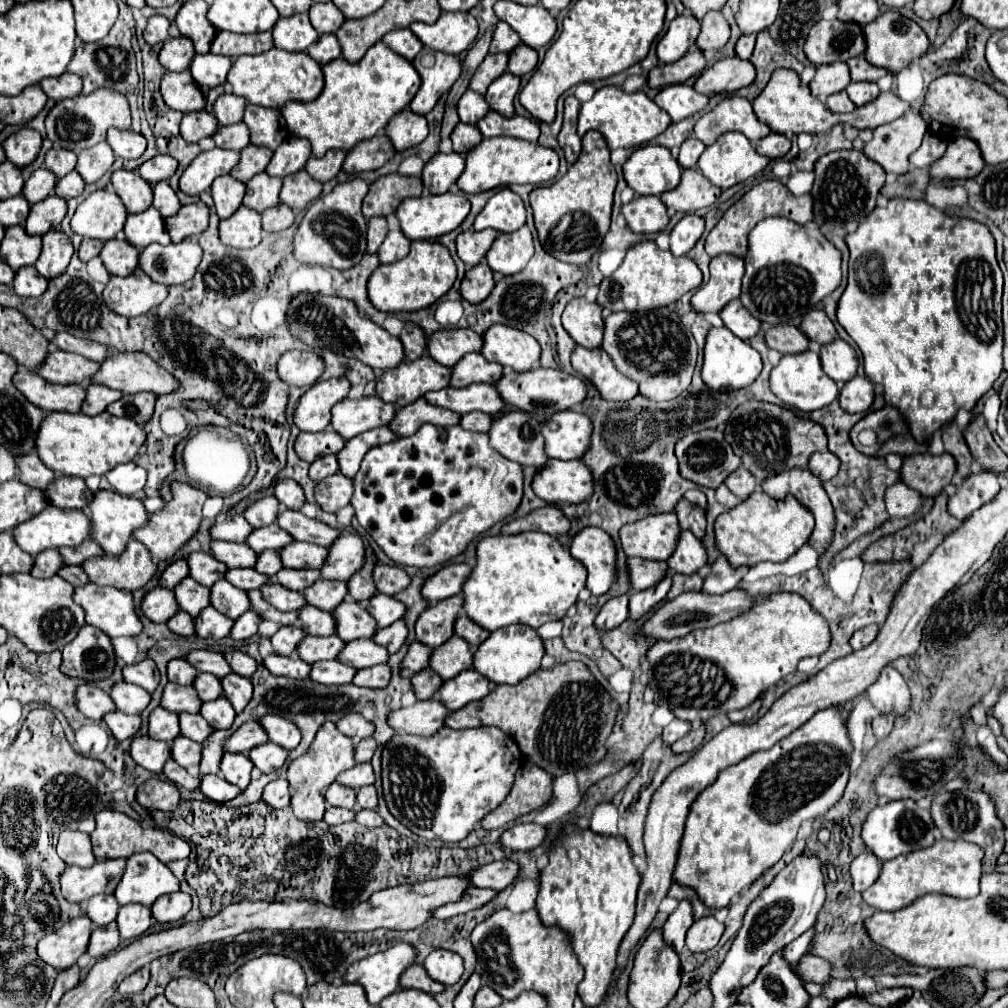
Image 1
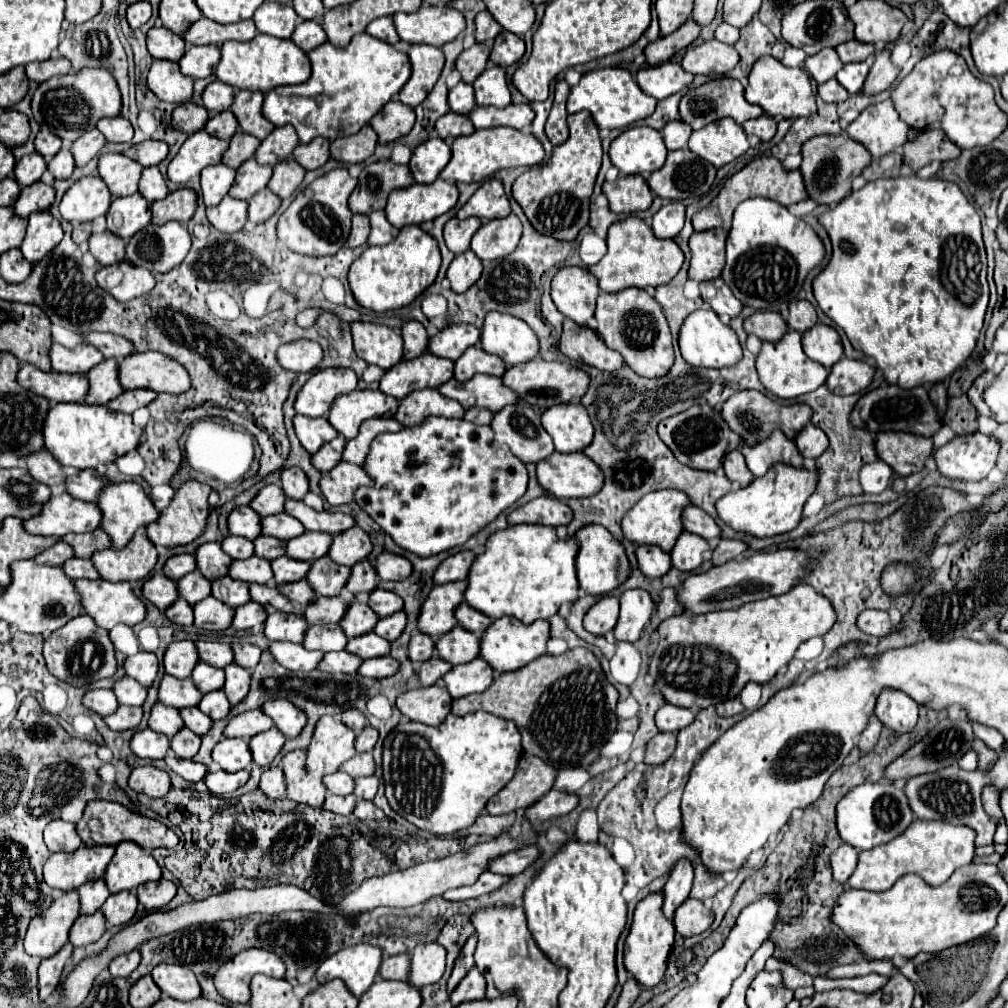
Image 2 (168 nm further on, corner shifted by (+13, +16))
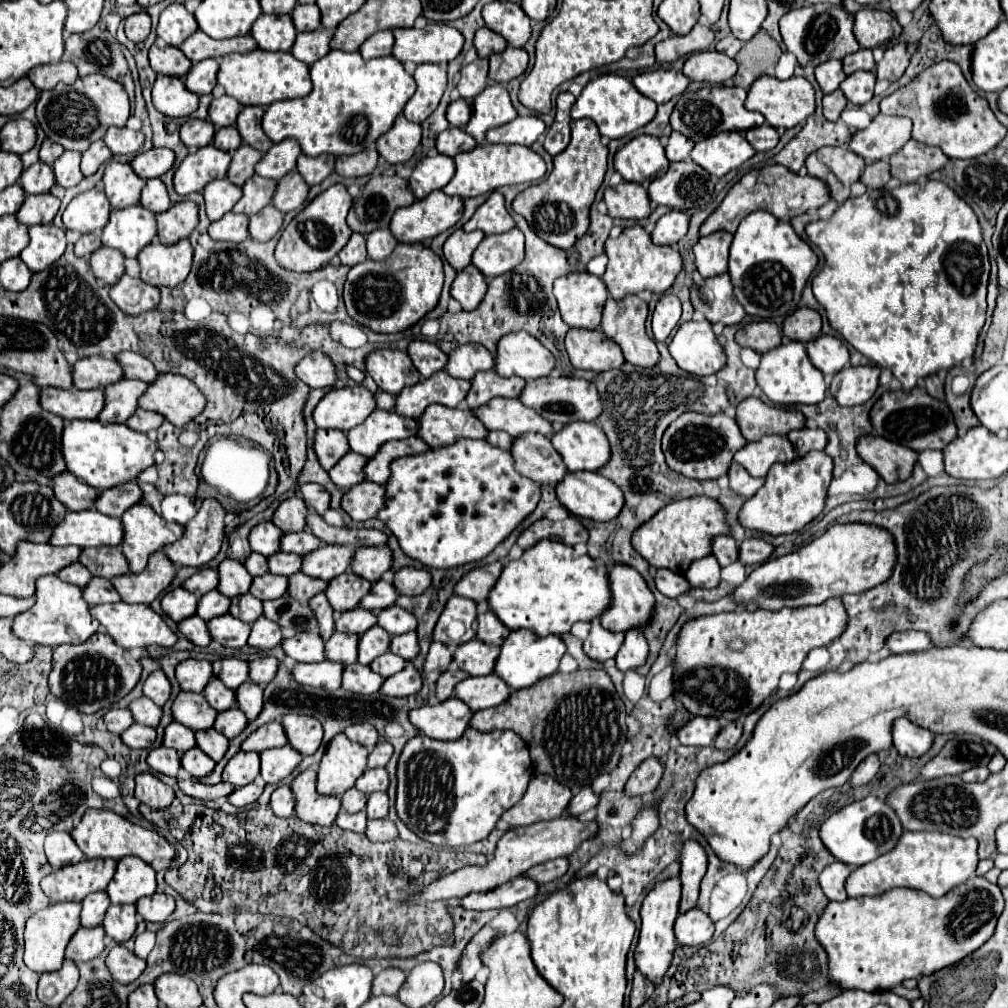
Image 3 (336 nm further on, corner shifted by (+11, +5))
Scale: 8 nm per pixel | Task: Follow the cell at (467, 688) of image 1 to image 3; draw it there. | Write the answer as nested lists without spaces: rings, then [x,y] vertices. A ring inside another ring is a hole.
[[[494,673],[488,677],[468,677],[456,685],[454,695],[468,703],[472,711],[498,707],[510,697],[508,685]]]

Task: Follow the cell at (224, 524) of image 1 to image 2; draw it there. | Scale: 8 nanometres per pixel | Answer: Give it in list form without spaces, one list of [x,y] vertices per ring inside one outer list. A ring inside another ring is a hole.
[[[238,506],[228,514],[228,530],[230,534],[254,540],[260,536],[260,516],[254,510],[248,512],[248,506]]]

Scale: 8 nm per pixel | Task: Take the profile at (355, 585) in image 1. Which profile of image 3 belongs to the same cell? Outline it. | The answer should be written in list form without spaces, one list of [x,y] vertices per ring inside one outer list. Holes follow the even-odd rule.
[[[380,579],[376,585],[372,585],[372,591],[362,599],[360,607],[370,609],[370,611],[380,611],[380,609],[392,607],[396,603],[396,599],[398,599],[398,593],[396,593],[394,585]]]

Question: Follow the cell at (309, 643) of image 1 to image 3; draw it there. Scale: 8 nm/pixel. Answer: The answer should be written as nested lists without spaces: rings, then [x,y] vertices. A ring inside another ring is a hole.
[[[334,633],[332,639],[326,641],[326,651],[330,661],[338,661],[344,665],[352,665],[358,659],[358,639],[356,633]]]

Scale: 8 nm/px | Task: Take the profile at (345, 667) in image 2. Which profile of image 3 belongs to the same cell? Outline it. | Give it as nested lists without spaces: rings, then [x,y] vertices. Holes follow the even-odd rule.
[[[360,663],[348,665],[344,669],[344,677],[342,677],[342,687],[346,691],[352,693],[360,693],[360,695],[374,695],[380,691],[384,683],[384,677],[380,677],[378,673],[374,673],[370,667],[364,667]]]

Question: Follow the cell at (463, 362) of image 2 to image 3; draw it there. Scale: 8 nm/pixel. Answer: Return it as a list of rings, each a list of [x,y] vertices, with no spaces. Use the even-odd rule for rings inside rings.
[[[480,371],[476,379],[472,379],[472,391],[466,397],[468,409],[478,409],[492,401],[494,397],[504,397],[504,399],[516,399],[520,397],[526,381],[520,377],[504,379],[496,371]]]

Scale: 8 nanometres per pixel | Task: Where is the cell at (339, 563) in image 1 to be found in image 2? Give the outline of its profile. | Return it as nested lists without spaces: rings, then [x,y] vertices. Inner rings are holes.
[[[352,526],[350,530],[334,536],[328,556],[336,564],[354,566],[356,562],[366,558],[370,554],[370,550],[372,550],[372,542],[370,542],[368,534],[362,528]]]

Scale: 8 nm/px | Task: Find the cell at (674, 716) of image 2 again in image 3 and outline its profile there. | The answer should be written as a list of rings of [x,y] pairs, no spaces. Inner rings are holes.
[[[694,717],[688,721],[686,727],[682,727],[676,737],[682,745],[696,745],[696,747],[708,747],[714,743],[714,737],[720,733],[720,723],[716,717]]]

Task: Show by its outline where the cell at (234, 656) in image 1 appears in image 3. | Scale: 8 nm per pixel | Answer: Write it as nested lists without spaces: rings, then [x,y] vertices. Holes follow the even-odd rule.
[[[258,657],[250,661],[250,681],[254,681],[260,687],[266,687],[278,671],[278,659],[276,657]]]

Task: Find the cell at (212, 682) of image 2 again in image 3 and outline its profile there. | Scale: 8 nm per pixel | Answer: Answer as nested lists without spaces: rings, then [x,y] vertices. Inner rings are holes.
[[[212,677],[212,683],[204,689],[204,697],[212,703],[212,707],[216,707],[216,711],[226,711],[236,703],[236,693],[216,677]]]

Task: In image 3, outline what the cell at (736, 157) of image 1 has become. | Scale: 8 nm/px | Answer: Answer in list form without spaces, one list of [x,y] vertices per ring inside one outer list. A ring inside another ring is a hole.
[[[738,131],[718,133],[694,145],[690,157],[714,177],[724,177],[754,155],[754,147]]]

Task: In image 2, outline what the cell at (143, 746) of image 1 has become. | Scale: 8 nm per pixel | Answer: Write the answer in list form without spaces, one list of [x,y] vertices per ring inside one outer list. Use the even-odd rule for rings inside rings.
[[[150,728],[146,730],[138,730],[134,732],[132,740],[130,740],[130,748],[138,758],[164,758],[168,748],[170,748],[170,740],[164,734],[158,734]]]

